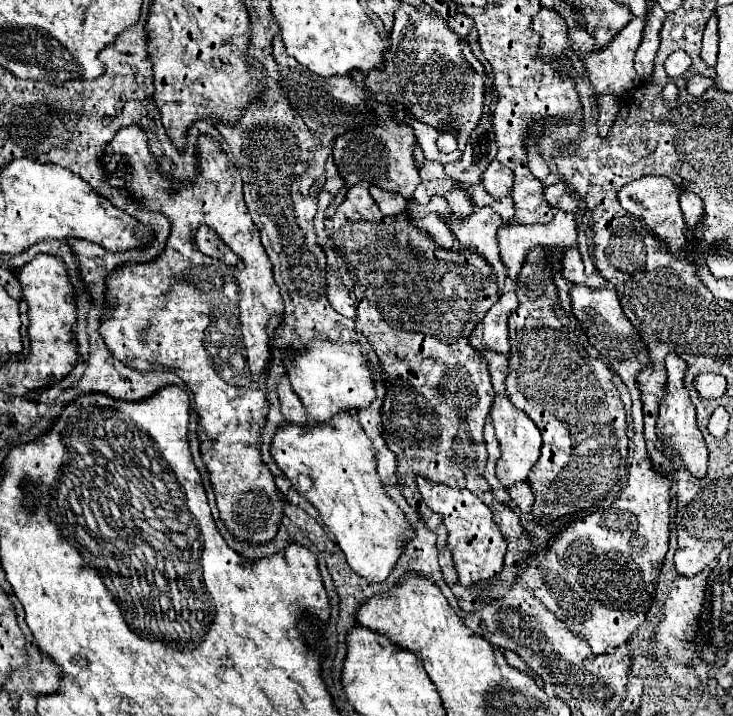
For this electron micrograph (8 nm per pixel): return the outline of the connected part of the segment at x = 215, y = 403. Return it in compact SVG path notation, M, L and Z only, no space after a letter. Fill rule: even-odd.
M132 125L132 127L124 127L116 133L116 137L110 141L108 145L114 153L120 153L120 155L126 155L128 157L128 169L118 169L116 175L124 181L124 189L144 205L144 209L150 209L150 211L162 211L170 221L172 221L172 233L168 237L168 243L166 243L166 249L164 253L152 261L152 263L126 263L122 265L120 269L116 269L110 277L108 277L108 291L106 291L106 299L108 299L108 309L104 311L102 315L102 323L100 323L100 335L104 339L104 343L108 345L110 353L122 361L124 365L140 371L140 373L148 373L148 371L158 371L158 369L170 369L172 373L176 373L186 385L188 389L194 393L194 403L196 403L196 411L198 411L198 429L204 437L200 437L200 451L202 451L202 459L210 471L210 481L212 481L212 489L214 489L214 495L216 495L216 505L218 505L218 511L220 511L220 519L224 521L226 529L240 541L248 541L252 545L264 545L264 543L270 543L278 529L280 529L280 521L282 521L282 515L284 515L284 501L280 499L280 491L276 489L274 485L274 475L270 473L270 469L264 465L262 461L262 455L260 455L260 433L262 433L262 427L266 423L266 415L268 415L268 401L266 401L266 379L268 379L268 363L270 363L270 341L276 337L276 329L282 325L282 317L284 317L284 301L282 301L282 295L280 295L280 287L276 285L274 277L272 277L272 263L260 243L260 231L256 229L256 225L252 223L252 217L246 209L246 203L244 203L244 197L242 197L242 181L240 181L240 173L236 171L234 163L226 157L226 153L222 155L222 147L218 141L214 141L212 137L208 135L200 135L198 137L198 179L194 185L184 185L184 183L178 183L178 181L172 181L172 179L166 179L158 173L158 165L148 149L148 143L146 143L146 133L138 127L138 125ZM170 187L178 187L176 193L170 191ZM200 225L208 225L212 227L218 237L222 239L224 245L228 245L240 259L242 259L242 269L238 267L228 267L224 265L222 261L216 261L212 257L206 257L204 253L198 251L196 243L194 243L194 235L196 235L196 229Z

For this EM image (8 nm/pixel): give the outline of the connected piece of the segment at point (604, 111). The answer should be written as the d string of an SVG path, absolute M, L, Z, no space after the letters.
M605 94L598 97L598 130L601 137L606 137L620 108L617 96Z

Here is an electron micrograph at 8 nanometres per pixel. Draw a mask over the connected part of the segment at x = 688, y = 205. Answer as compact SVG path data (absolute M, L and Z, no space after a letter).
M685 190L679 196L679 203L688 229L694 231L698 227L698 223L702 221L702 217L704 217L704 203L702 203L702 199L695 193Z

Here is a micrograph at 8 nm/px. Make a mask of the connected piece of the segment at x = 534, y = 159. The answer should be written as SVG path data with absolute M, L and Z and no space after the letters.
M532 151L530 155L528 155L528 165L530 165L530 173L534 175L534 177L540 177L540 179L544 179L550 171L548 171L548 165L544 163L544 159L536 153L536 151Z

